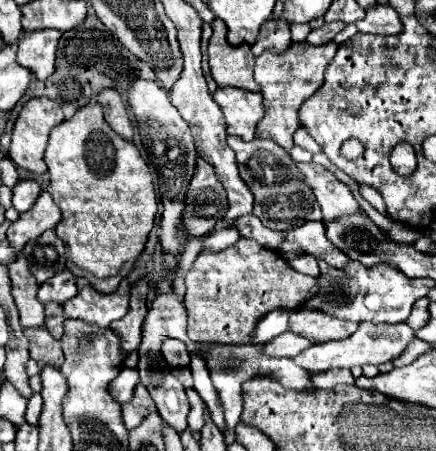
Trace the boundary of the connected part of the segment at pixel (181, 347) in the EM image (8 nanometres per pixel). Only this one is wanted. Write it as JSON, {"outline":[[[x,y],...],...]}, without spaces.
{"outline":[[[173,338],[163,340],[161,356],[163,356],[163,360],[165,360],[171,368],[189,368],[189,362],[191,362],[191,356],[189,356],[189,352],[187,352],[185,342],[173,340]]]}

